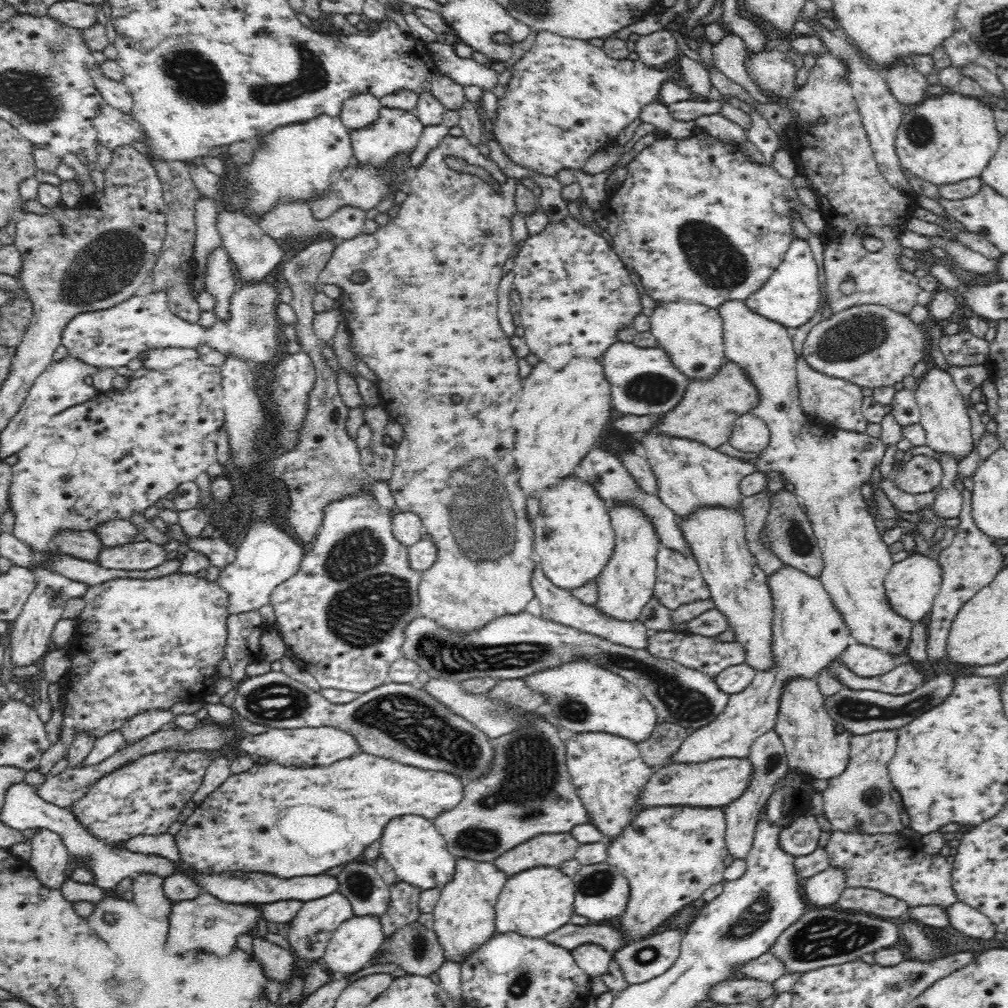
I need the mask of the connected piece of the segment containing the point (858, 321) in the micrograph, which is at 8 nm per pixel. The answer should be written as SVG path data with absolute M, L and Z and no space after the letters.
M852 305L851 307L833 312L827 318L818 317L815 325L810 328L802 344L803 359L819 373L841 378L856 386L864 388L876 388L881 386L893 386L896 382L902 382L903 378L912 374L915 364L918 364L925 354L928 354L928 340L926 330L918 325L908 315L898 313L893 308L884 305Z

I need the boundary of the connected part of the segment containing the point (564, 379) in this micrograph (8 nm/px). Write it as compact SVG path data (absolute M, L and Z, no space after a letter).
M592 357L572 358L566 366L559 368L552 368L545 362L537 363L528 378L522 378L522 394L519 392L513 403L515 409L508 421L516 431L516 444L510 454L514 457L518 487L527 497L539 497L543 491L572 476L584 456L595 449L602 432L611 426L610 383L605 379L599 359Z

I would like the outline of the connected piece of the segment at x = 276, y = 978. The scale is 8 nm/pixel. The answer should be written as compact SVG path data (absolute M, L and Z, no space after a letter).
M270 937L253 938L252 955L254 961L258 961L262 965L264 975L274 982L289 982L292 978L292 970L296 968L294 963L294 956L286 951L286 949L279 948L276 941Z

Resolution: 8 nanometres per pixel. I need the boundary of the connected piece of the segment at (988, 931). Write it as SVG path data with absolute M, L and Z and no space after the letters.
M958 901L952 906L946 908L946 915L950 925L966 937L984 938L986 940L996 939L996 937L1003 937L995 927L987 921L987 917L975 910L972 906Z

